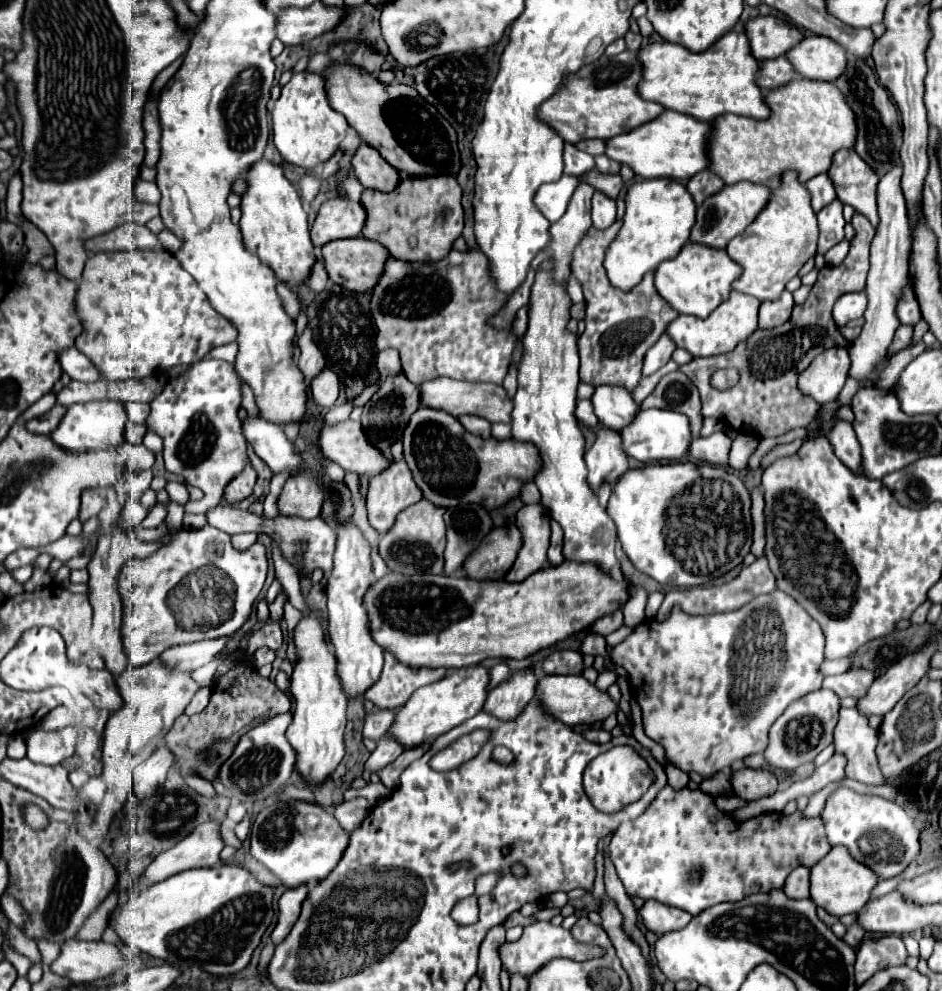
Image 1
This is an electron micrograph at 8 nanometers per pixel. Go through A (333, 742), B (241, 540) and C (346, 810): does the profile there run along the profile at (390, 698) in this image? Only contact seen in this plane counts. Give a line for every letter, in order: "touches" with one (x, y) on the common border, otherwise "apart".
A: apart
B: apart
C: apart

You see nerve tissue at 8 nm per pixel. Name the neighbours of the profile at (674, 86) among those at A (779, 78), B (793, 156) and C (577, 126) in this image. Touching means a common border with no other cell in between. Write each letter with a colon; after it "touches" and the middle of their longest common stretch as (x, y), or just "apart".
A: touches (756, 77)
B: touches (747, 116)
C: touches (638, 83)

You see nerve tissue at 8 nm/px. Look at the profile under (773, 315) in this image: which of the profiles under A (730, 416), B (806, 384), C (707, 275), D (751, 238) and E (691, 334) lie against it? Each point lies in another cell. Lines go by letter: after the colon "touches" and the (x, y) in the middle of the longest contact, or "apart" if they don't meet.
A: touches (779, 324)
B: apart
C: apart
D: touches (776, 299)
E: touches (757, 315)

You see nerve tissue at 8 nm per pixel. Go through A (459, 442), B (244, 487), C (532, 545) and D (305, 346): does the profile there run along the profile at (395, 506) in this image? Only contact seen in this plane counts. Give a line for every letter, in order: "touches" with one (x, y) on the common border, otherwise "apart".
A: touches (413, 478)
B: apart
C: apart
D: apart

